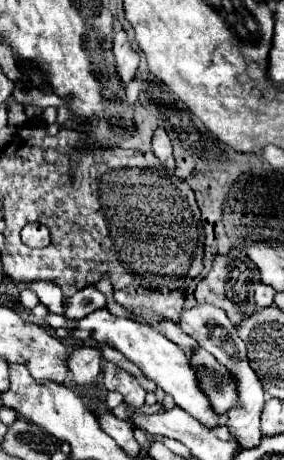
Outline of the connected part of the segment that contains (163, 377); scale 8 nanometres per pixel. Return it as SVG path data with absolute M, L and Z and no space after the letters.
M99 308L99 310L87 314L85 318L79 318L79 320L71 320L71 318L57 316L57 314L49 314L49 318L47 318L47 324L53 326L53 328L69 326L71 322L75 322L75 328L69 330L71 338L77 338L77 340L89 340L91 338L91 340L95 340L99 344L111 344L111 346L115 346L147 378L151 378L159 388L163 388L165 394L173 396L173 400L175 400L177 406L181 406L193 418L201 420L201 424L205 424L205 426L223 424L223 416L217 418L217 414L211 410L211 404L209 404L207 396L199 390L197 380L195 380L195 372L191 370L189 358L185 356L185 352L177 344L173 344L171 340L167 340L161 332L157 332L149 324L137 322L133 318L113 316L107 308Z

